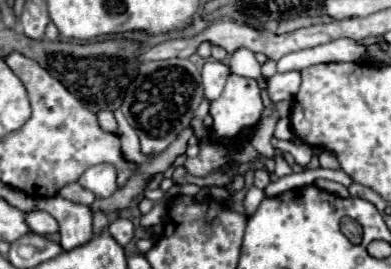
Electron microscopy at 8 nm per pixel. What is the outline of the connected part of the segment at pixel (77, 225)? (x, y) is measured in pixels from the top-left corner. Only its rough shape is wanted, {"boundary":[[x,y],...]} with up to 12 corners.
{"boundary":[[55,194],[37,198],[59,222],[63,250],[93,238],[93,210]]}

